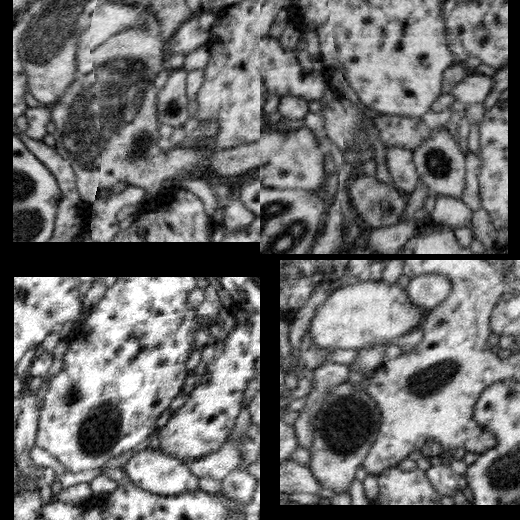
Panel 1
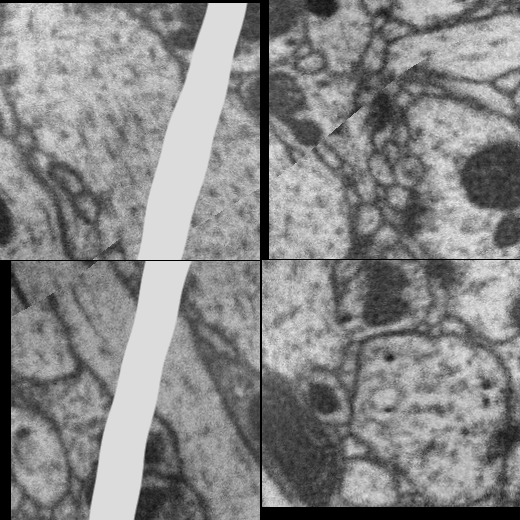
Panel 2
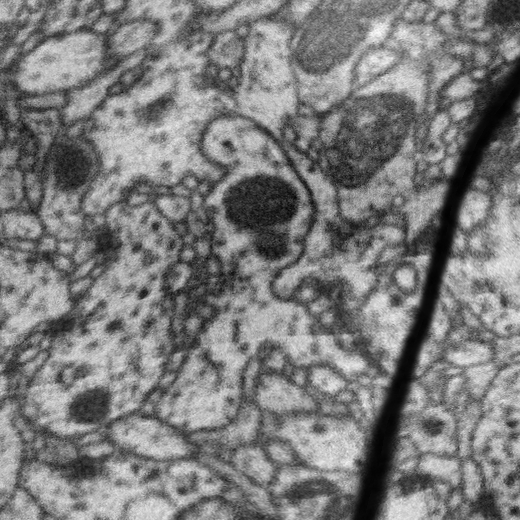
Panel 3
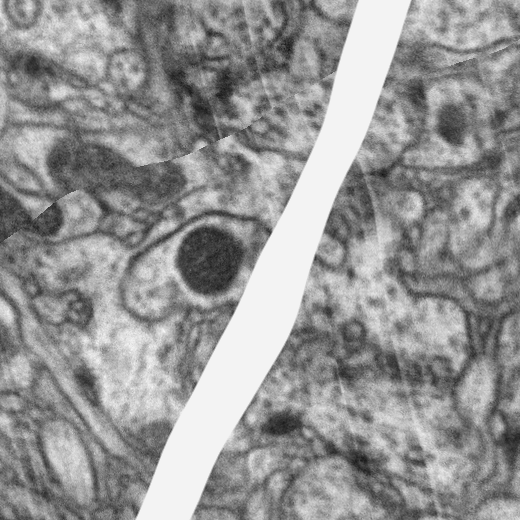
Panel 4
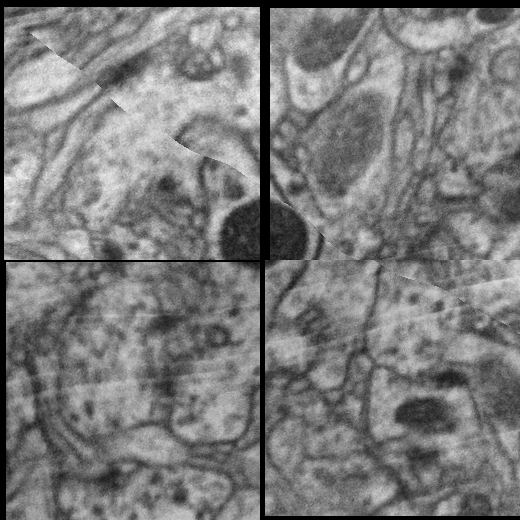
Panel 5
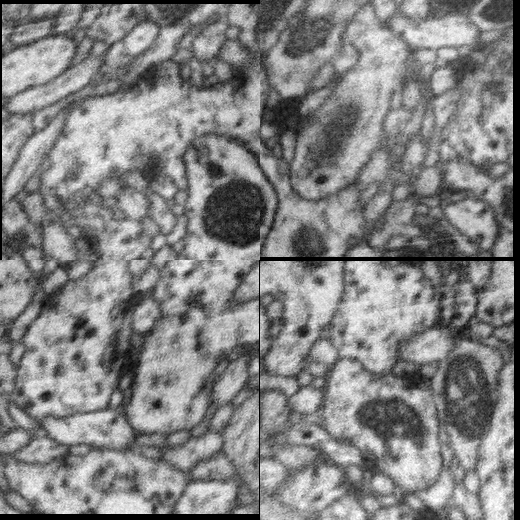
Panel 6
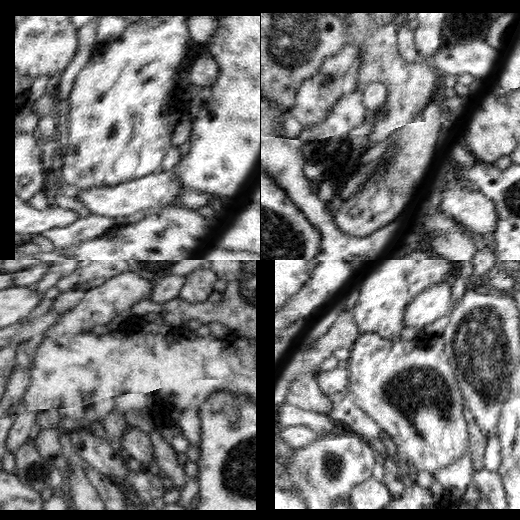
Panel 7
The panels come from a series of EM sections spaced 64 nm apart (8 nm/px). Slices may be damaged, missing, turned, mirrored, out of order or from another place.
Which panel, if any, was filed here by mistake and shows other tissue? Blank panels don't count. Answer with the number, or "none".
2

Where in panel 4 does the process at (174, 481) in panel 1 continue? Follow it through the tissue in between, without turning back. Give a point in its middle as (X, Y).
(475, 391)

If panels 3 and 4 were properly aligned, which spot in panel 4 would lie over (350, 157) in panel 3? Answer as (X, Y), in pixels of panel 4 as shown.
(149, 181)

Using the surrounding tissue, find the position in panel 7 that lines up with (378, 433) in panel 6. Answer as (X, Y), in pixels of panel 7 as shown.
(401, 407)

